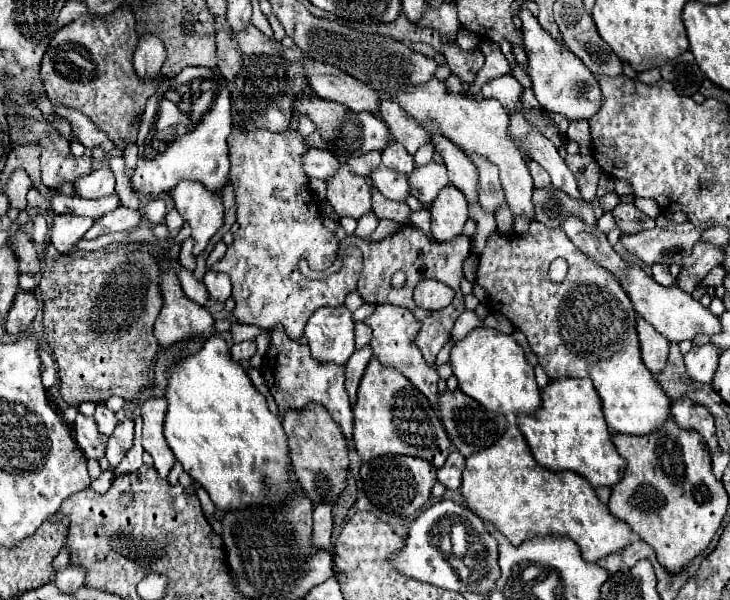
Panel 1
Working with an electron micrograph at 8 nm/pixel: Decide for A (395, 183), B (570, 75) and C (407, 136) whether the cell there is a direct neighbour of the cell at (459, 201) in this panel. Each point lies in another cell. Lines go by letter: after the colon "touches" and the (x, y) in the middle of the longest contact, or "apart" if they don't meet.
A: apart
B: apart
C: apart

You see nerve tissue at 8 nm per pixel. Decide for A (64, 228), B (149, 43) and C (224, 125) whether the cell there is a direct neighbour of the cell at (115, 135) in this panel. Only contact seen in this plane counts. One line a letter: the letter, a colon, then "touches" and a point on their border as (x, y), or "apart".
A: apart
B: touches (134, 67)
C: touches (143, 110)

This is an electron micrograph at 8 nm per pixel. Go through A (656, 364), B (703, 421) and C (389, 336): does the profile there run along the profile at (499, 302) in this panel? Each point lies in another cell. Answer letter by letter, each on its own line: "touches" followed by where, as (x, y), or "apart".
A: touches (639, 348)
B: touches (669, 409)
C: apart

